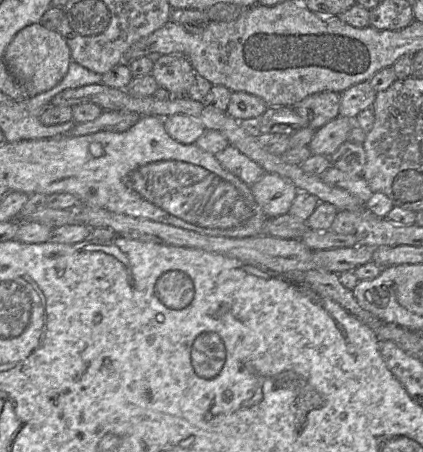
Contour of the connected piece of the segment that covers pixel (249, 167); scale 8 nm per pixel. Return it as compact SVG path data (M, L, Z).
M231 144L216 153L215 157L223 168L249 186L256 183L265 174L261 166Z

